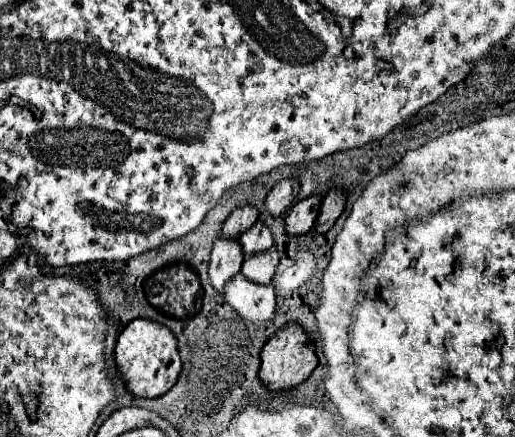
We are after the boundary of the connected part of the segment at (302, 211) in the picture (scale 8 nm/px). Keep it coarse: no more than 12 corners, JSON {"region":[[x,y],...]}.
{"region":[[322,197],[298,201],[286,215],[290,235],[308,233],[320,213]]}

